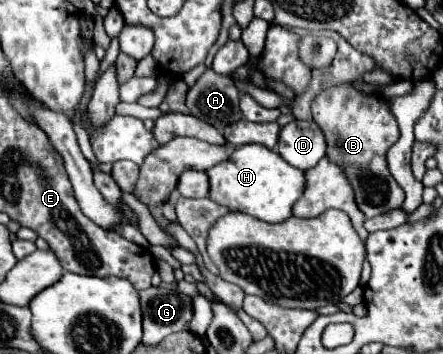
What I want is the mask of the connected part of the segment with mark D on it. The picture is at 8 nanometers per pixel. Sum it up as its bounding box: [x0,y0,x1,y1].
[278,121,326,169]

